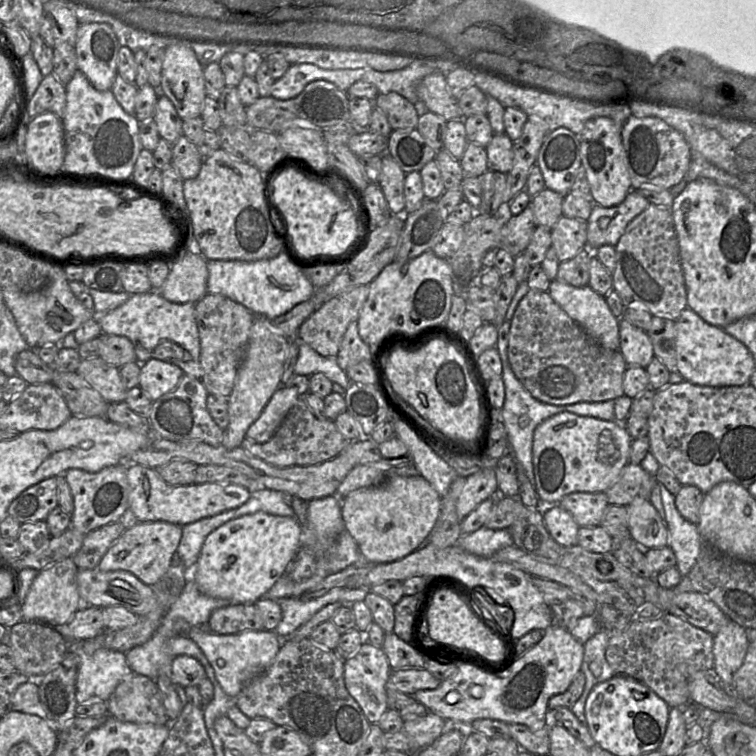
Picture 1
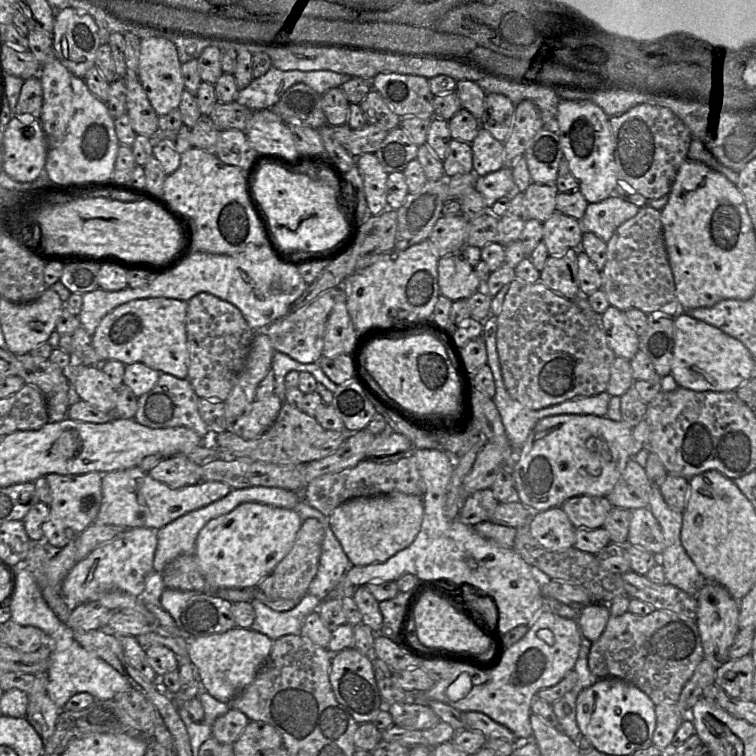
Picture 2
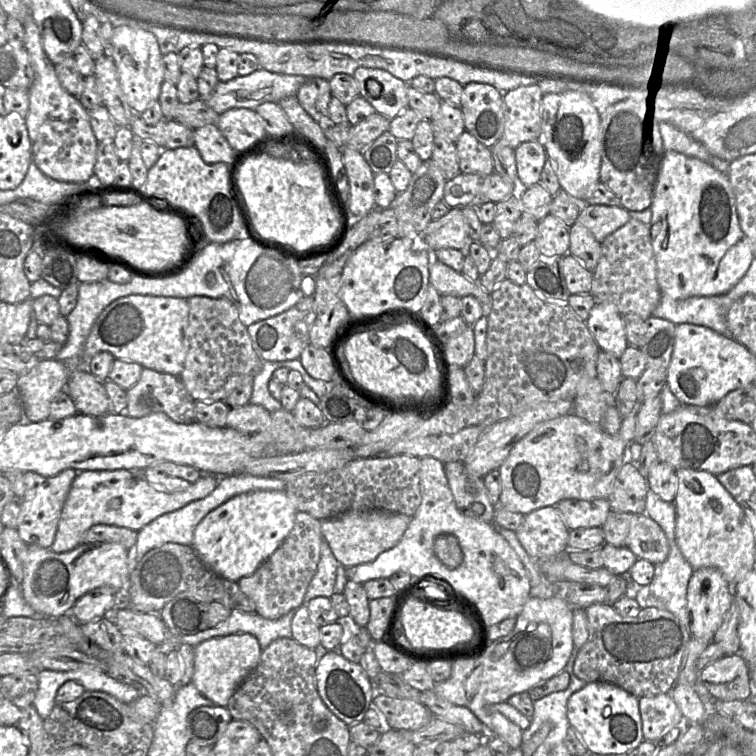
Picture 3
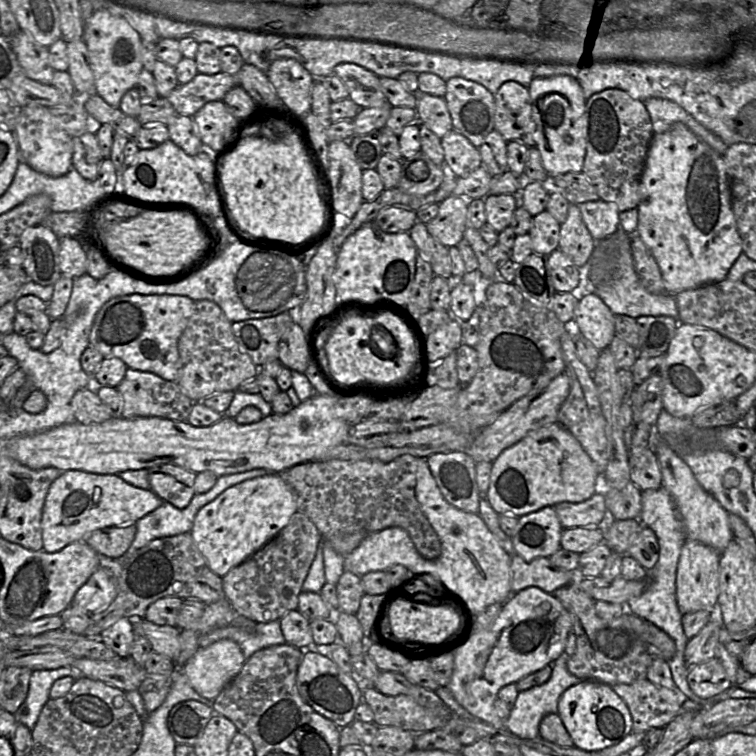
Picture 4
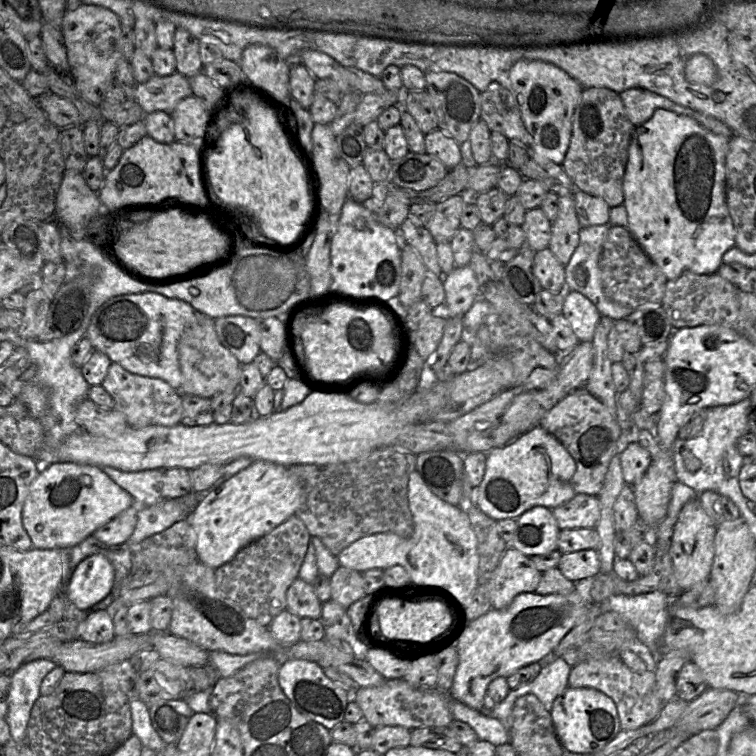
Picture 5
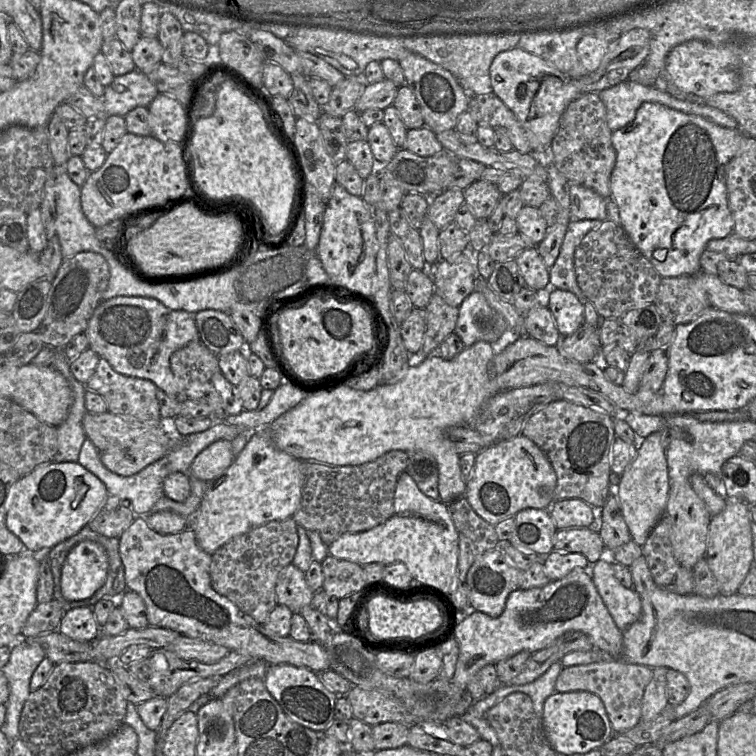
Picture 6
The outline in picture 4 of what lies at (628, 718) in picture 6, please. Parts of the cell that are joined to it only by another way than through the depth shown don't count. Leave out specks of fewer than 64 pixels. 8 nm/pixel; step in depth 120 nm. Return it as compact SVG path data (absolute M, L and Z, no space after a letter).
M646 679L611 687L629 708L632 732L664 728L682 711L683 698L679 694Z

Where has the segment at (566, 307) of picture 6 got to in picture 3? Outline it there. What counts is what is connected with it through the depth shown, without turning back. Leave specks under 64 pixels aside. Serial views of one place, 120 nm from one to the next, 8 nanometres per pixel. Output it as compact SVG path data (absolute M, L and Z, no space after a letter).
M596 302L586 320L600 349L618 359L629 346L621 315L611 303Z

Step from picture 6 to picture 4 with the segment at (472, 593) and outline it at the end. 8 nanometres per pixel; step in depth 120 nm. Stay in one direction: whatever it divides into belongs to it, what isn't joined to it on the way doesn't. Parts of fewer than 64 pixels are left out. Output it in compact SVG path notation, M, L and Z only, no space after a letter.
M512 553L512 594L528 588L538 587L545 592L553 593L557 589L577 585L577 582L586 578L579 570L566 570L554 565L549 558L539 557L531 561Z

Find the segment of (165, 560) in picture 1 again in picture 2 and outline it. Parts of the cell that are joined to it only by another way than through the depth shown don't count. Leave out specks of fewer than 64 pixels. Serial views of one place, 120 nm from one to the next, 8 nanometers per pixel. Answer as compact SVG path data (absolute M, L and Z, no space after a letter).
M132 528L100 545L84 559L78 561L61 584L61 593L68 605L98 599L112 590L122 590L140 596L145 591L146 577L154 571L153 562L157 549L157 530Z

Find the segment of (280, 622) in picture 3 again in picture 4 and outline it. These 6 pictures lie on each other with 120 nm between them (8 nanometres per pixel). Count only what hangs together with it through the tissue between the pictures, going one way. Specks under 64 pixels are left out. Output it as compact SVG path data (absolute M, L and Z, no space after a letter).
M243 616L239 623L219 627L201 635L199 647L205 647L222 639L237 642L245 659L262 648L286 643L279 619L261 623Z

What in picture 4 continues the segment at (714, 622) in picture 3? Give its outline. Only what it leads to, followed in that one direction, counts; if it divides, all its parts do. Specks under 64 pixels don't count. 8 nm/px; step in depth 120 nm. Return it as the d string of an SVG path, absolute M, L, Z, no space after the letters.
M686 539L676 572L676 598L682 615L701 610L712 611L719 595L720 554L712 548L695 540Z

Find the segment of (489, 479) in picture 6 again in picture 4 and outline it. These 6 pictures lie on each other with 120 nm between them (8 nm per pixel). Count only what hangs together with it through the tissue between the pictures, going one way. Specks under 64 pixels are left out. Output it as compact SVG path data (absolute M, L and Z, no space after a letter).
M555 422L529 432L492 462L486 499L499 515L521 517L562 502L583 502L600 491L600 486L595 462L576 437Z

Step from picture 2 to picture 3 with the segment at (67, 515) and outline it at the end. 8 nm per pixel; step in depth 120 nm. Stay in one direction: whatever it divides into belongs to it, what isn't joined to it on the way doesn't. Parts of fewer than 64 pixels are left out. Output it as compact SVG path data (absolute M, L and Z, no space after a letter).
M66 469L57 475L44 477L34 472L23 472L25 493L20 499L20 515L17 532L27 544L35 544L42 548L51 548L61 517L62 509L67 499L73 480L78 472Z

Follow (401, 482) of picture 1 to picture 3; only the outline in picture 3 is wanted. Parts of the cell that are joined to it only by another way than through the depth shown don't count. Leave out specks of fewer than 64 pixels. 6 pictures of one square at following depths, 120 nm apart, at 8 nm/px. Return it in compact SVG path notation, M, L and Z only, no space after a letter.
M383 510L349 511L321 520L321 532L335 558L347 568L371 562L381 553L396 546L407 530L410 521L410 516Z

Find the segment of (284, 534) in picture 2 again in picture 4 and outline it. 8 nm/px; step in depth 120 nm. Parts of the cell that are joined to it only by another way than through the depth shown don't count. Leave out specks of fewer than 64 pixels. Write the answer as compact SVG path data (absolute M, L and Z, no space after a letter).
M268 474L231 486L203 506L195 516L190 533L194 544L207 561L210 569L223 577L231 568L248 559L273 539L288 524L297 510L298 497L294 490L279 474Z

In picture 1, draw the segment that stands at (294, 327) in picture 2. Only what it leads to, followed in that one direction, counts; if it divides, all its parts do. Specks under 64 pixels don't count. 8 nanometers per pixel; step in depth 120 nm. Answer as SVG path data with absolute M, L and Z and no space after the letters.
M362 285L328 299L301 324L296 338L300 343L310 346L323 357L336 357L348 325L357 321L368 294L368 285Z

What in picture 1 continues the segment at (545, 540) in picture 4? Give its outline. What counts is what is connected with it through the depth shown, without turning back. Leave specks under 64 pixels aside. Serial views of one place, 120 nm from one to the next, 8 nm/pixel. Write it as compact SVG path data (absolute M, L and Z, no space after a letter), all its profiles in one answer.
M559 504L543 505L545 526L553 539L563 546L577 545L580 526Z

